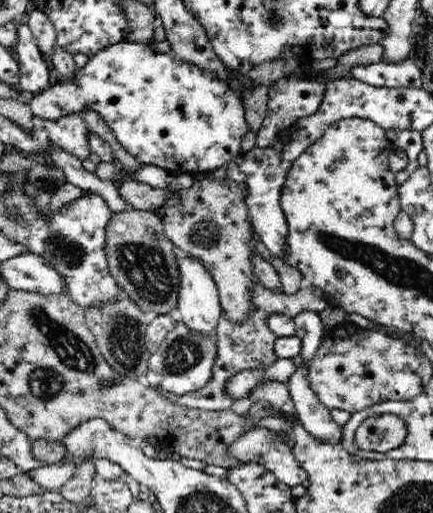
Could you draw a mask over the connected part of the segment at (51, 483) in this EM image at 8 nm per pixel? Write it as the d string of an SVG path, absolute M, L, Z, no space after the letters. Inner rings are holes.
M76 459L71 460L70 464L48 464L42 468L34 468L28 472L31 476L31 481L38 483L38 485L46 490L54 490L60 492L60 489L64 483L68 483L76 475L78 467L89 459Z

